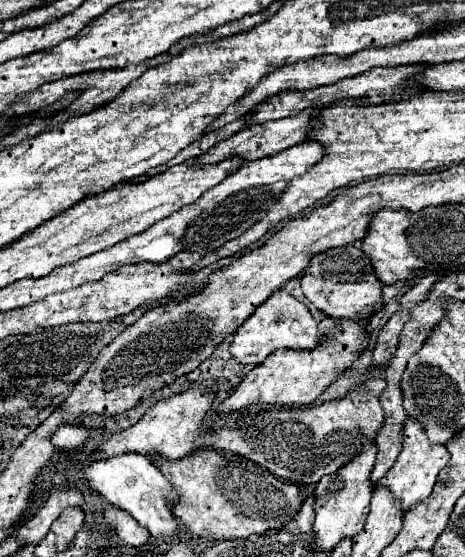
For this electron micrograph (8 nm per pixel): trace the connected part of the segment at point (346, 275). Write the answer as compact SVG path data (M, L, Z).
M355 246L333 248L313 256L301 278L301 288L309 302L335 320L361 320L383 308L383 284L377 278L371 260Z

